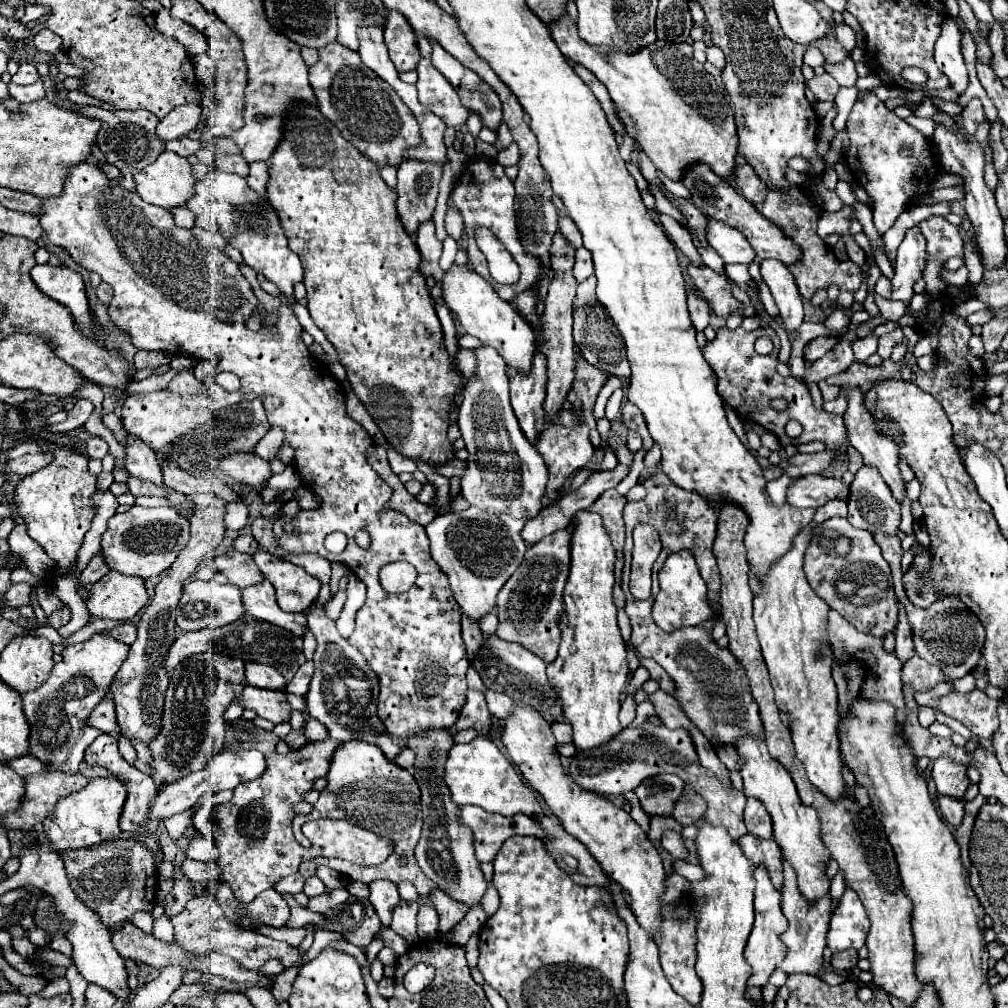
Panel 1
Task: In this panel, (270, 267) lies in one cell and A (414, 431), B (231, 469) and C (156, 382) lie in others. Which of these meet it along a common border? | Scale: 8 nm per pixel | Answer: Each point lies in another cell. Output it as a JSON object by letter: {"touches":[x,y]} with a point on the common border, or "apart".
{"A":{"touches":[286,237]},"B":"apart","C":"apart"}

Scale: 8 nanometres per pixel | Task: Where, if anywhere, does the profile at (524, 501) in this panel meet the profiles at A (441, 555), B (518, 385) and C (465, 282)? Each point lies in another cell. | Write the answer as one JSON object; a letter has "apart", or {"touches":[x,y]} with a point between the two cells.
{"A":{"touches":[497,512]},"B":{"touches":[514,411]},"C":{"touches":[496,352]}}

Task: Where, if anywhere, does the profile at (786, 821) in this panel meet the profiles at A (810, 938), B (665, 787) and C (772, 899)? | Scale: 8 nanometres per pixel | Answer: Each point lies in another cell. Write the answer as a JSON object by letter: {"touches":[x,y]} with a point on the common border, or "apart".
{"A":{"touches":[797,886]},"B":"apart","C":"apart"}

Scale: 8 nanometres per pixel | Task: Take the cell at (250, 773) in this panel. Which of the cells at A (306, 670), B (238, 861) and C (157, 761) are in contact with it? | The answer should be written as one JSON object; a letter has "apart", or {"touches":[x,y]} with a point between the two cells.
{"A":"apart","B":{"touches":[257,776]},"C":{"touches":[194,771]}}

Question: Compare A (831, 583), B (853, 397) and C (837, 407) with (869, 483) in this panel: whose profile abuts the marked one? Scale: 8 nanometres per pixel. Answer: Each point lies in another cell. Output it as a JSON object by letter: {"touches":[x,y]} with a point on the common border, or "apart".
{"A":{"touches":[858,528]},"B":{"touches":[884,482]},"C":"apart"}

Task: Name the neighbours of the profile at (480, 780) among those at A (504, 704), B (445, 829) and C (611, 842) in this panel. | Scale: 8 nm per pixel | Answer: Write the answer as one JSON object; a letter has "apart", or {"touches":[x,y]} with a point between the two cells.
{"A":"apart","B":{"touches":[446,781]},"C":{"touches":[518,770]}}

